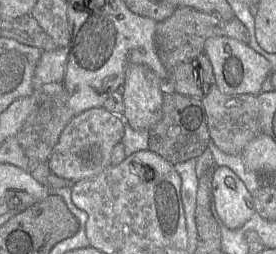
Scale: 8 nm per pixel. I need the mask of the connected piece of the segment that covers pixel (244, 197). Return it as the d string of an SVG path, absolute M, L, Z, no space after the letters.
M226 166L215 167L212 171L211 197L219 217L229 229L242 227L255 213L252 195Z

